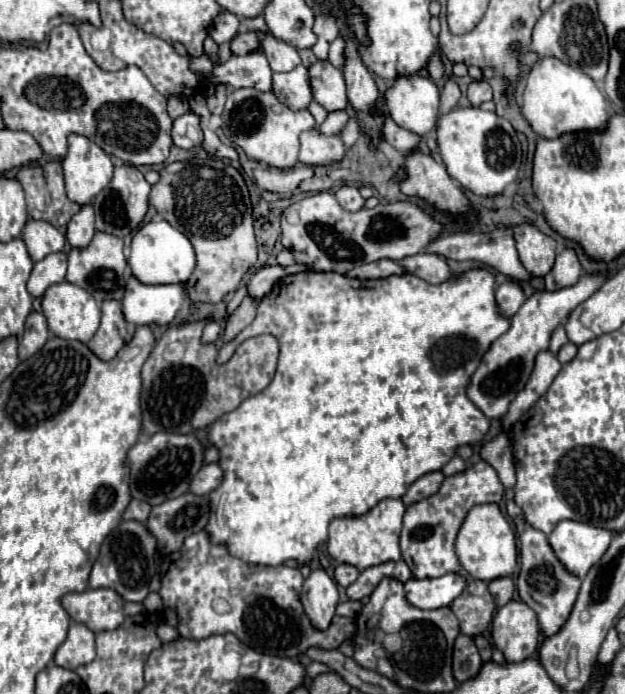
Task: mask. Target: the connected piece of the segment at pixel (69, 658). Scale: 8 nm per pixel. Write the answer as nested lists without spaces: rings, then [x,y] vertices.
[[[72,623],[66,641],[58,647],[54,655],[56,665],[64,669],[76,669],[80,665],[90,663],[94,657],[94,633],[82,623]]]

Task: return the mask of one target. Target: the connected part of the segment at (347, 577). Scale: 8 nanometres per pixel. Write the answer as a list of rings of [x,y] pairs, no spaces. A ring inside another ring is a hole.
[[[338,565],[338,567],[334,569],[334,579],[336,579],[336,583],[342,585],[342,587],[352,585],[352,583],[358,579],[358,575],[360,575],[360,571],[358,571],[356,567],[352,567],[352,565]]]

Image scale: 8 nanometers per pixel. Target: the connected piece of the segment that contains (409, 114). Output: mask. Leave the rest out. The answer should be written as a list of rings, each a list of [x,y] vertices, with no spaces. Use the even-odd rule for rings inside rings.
[[[398,77],[386,91],[386,109],[402,129],[424,137],[436,129],[440,89],[428,77]]]

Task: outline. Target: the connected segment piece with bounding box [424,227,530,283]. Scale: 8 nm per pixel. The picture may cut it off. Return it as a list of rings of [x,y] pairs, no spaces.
[[[500,227],[500,229],[492,229],[488,233],[474,233],[474,231],[462,231],[462,233],[452,233],[452,235],[440,235],[436,237],[426,249],[426,253],[436,253],[442,255],[446,259],[472,259],[472,261],[482,261],[494,269],[498,269],[502,275],[512,277],[512,281],[530,281],[528,271],[522,267],[518,253],[516,253],[516,245],[512,239],[512,227]]]

